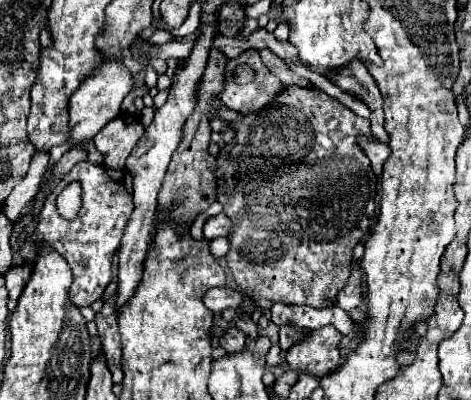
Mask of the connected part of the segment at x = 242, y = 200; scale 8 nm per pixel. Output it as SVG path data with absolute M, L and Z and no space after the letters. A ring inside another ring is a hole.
M284 85L258 113L234 113L224 105L216 105L212 113L222 121L232 121L232 131L236 133L236 137L220 149L216 157L218 167L214 171L216 201L220 201L224 213L234 223L228 235L230 251L226 255L226 265L230 267L236 285L265 310L278 301L318 309L334 305L336 295L350 277L352 249L370 233L376 219L376 175L372 169L364 169L370 163L356 143L360 133L370 133L370 123L356 117L348 107L338 107L344 111L332 113L332 101L330 95L314 85ZM330 115L344 115L342 121L338 121L338 139L334 137L334 141L330 141ZM342 131L350 133L346 149L342 149Z

